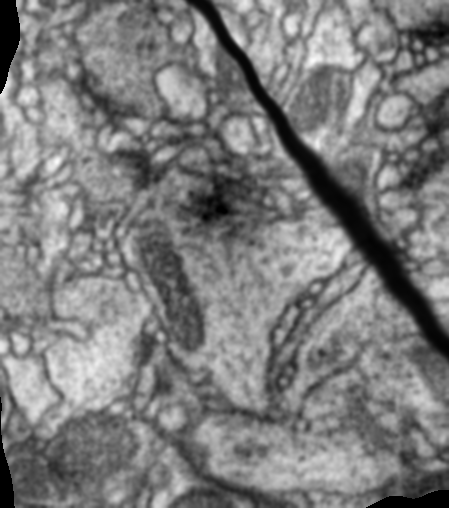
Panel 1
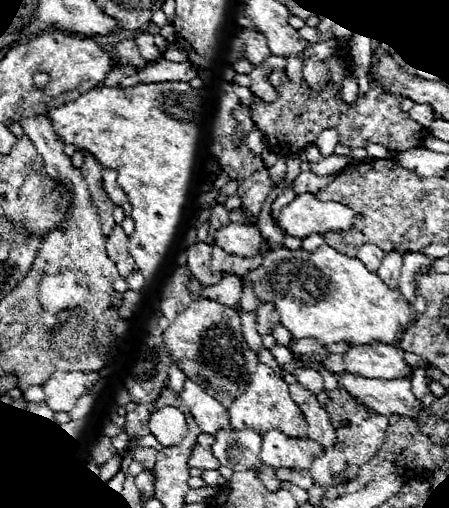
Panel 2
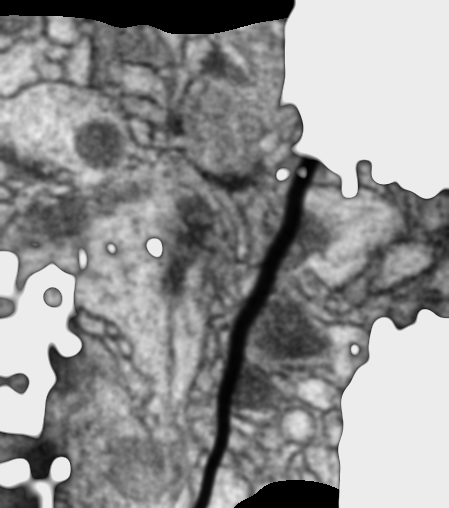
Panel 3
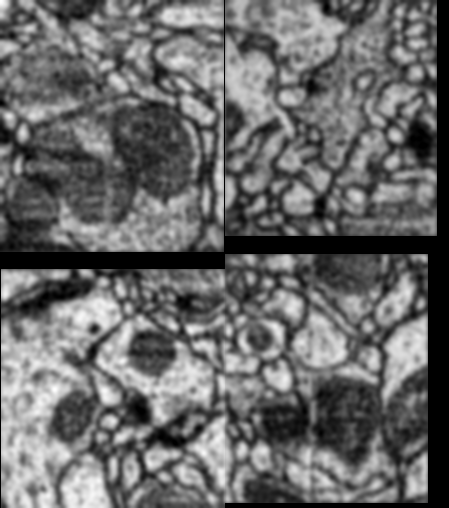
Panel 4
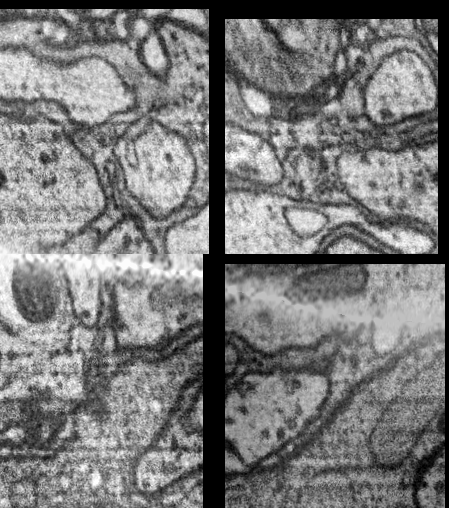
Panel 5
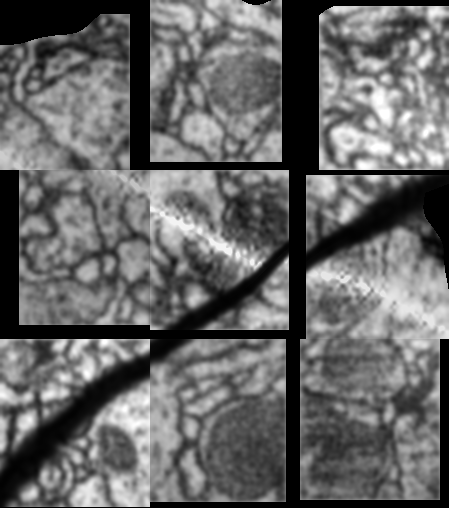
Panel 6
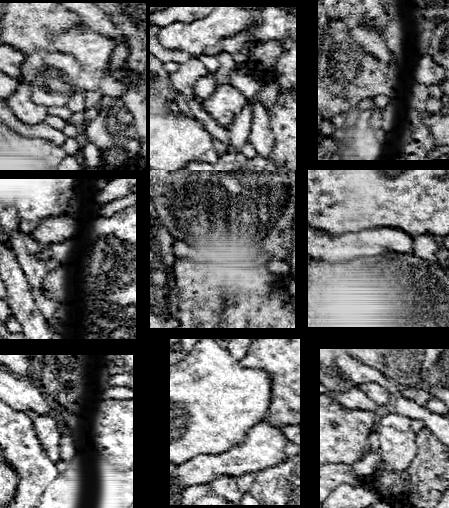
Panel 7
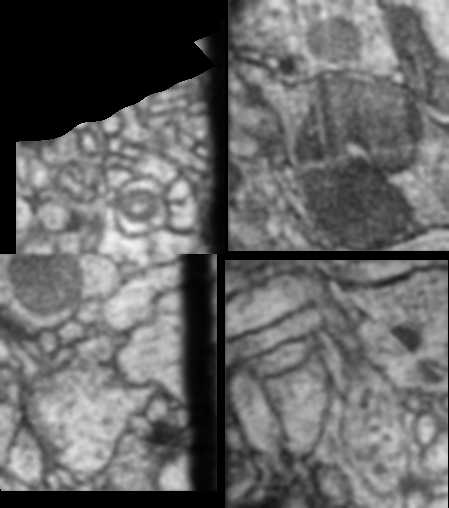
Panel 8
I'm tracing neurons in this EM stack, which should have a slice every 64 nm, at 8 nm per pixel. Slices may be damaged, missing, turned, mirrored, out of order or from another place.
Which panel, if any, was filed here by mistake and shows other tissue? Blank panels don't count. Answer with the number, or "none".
5

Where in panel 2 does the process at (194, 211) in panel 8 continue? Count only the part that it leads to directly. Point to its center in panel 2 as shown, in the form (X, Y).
(209, 415)

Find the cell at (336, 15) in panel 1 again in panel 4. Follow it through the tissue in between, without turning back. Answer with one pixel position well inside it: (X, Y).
(318, 345)

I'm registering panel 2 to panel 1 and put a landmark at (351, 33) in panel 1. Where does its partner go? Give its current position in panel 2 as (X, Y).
(263, 430)

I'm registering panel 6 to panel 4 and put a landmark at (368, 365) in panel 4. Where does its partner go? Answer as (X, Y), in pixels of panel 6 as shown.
(235, 175)

